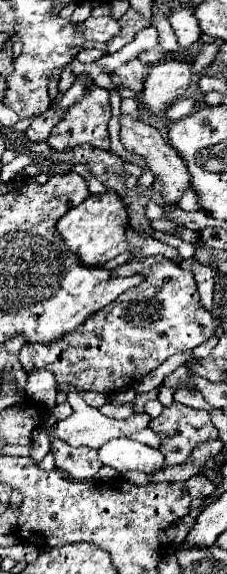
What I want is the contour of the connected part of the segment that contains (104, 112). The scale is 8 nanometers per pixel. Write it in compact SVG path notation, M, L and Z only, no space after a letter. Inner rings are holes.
M88 79L86 93L74 105L68 107L62 121L52 129L52 135L48 137L48 143L56 151L66 151L66 149L72 149L72 147L84 145L84 143L90 143L92 147L98 147L98 149L108 149L110 147L110 137L108 137L110 117L112 117L112 113L110 113L110 91L102 89L102 87L96 87Z

